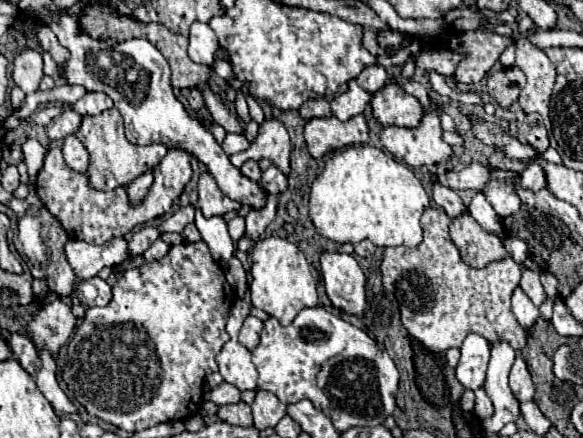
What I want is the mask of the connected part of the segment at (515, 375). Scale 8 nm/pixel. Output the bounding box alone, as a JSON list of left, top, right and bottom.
[509,354,535,402]

